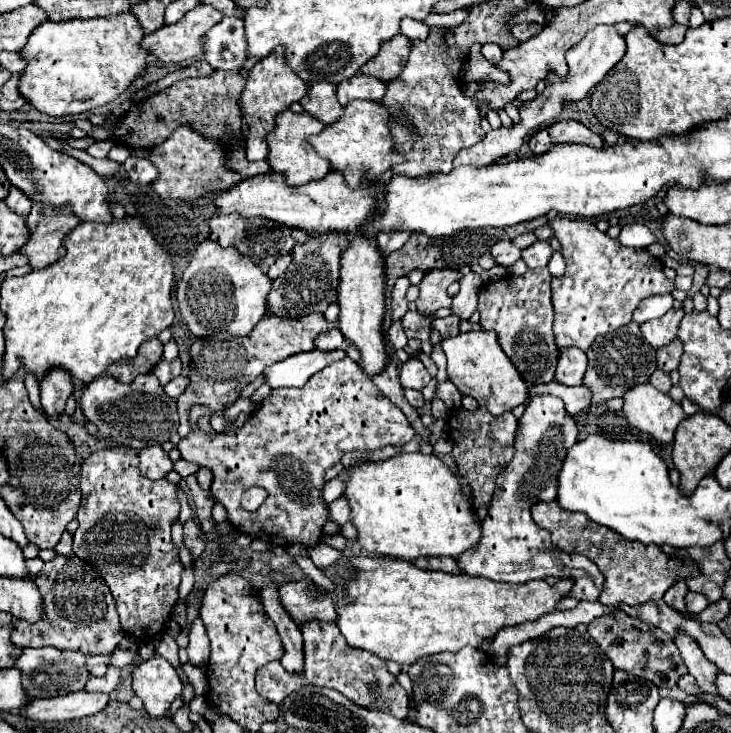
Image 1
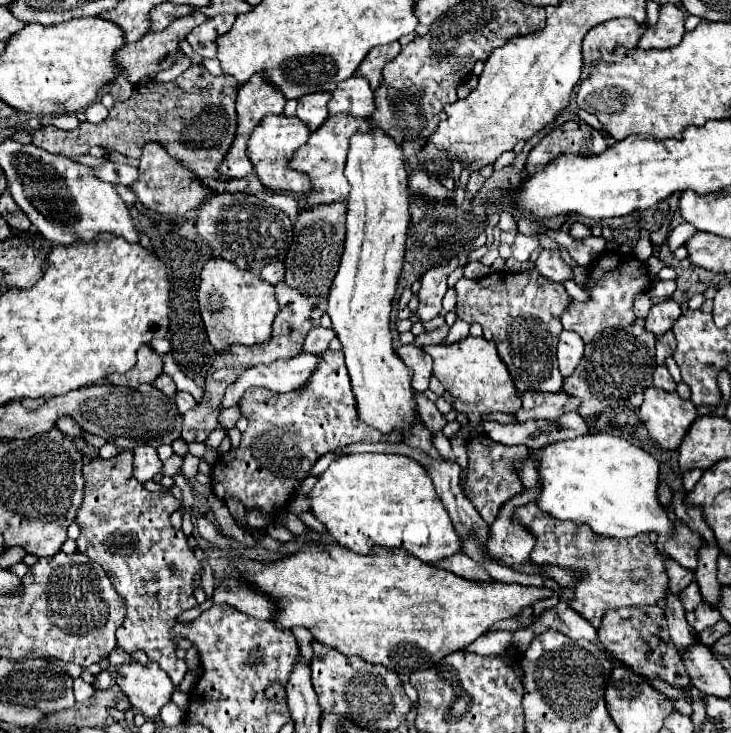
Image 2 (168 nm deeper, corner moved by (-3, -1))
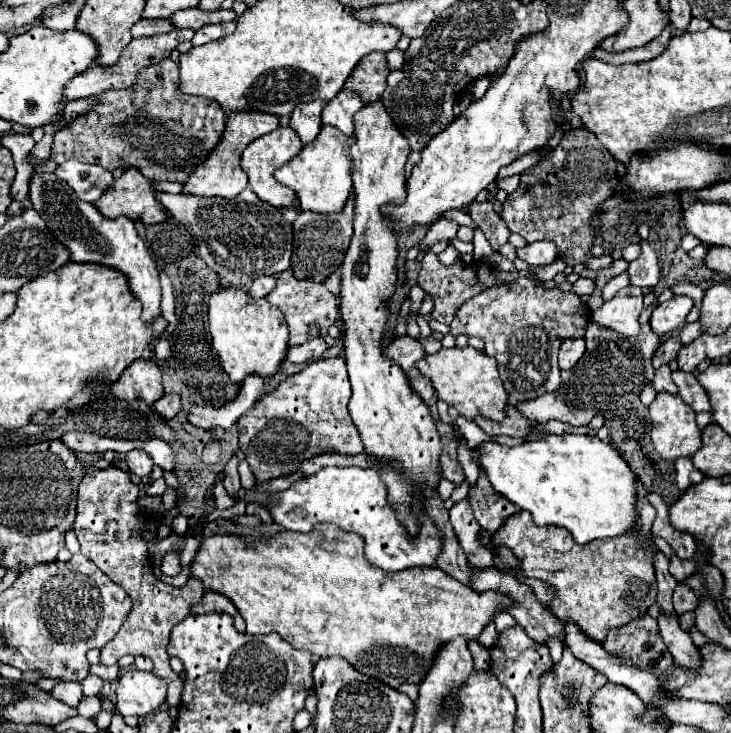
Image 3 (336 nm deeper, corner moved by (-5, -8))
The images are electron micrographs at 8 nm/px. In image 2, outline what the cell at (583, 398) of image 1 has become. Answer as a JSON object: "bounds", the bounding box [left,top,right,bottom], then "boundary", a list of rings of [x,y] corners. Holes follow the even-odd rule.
{"bounds":[516,392,580,422],"boundary":[[[524,392],[522,394],[522,408],[516,412],[518,422],[528,418],[546,418],[556,420],[568,412],[576,412],[580,408],[580,400],[572,398],[564,392]]]}

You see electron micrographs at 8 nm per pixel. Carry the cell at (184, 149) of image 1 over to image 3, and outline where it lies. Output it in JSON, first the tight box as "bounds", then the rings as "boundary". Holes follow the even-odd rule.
{"bounds":[94,167,168,225],"boundary":[[[130,167],[120,179],[114,179],[114,185],[94,203],[94,207],[104,217],[128,217],[132,221],[142,221],[144,225],[156,225],[166,221],[168,215],[162,205],[154,199],[154,181],[148,181],[138,169]]]}

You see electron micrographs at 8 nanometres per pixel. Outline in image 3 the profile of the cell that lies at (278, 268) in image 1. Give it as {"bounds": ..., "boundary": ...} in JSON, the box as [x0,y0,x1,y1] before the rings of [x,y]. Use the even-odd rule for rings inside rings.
{"bounds":[248,277,274,299],"boundary":[[[258,277],[250,289],[248,289],[248,295],[252,299],[260,299],[260,297],[266,297],[270,291],[274,289],[274,277]]]}

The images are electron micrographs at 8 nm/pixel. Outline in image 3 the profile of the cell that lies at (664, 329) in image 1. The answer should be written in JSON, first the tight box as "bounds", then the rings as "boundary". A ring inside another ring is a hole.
{"bounds":[650,295,694,335],"boundary":[[[674,295],[672,299],[656,305],[650,317],[650,327],[656,335],[670,335],[684,325],[686,315],[694,307],[692,297],[688,295]]]}

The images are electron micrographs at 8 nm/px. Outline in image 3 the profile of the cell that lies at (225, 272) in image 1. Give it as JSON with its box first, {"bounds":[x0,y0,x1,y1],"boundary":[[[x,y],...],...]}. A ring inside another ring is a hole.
{"bounds":[210,289,288,385],"boundary":[[[220,289],[210,297],[210,335],[222,369],[230,381],[242,385],[246,375],[272,377],[280,371],[280,365],[288,351],[288,327],[278,307],[272,307],[266,299],[250,299],[244,289]]]}

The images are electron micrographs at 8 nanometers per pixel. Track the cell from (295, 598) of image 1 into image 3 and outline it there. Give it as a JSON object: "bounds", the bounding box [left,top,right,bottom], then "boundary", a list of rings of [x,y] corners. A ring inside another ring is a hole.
{"bounds":[192,591,246,631],"boundary":[[[208,591],[208,593],[202,595],[200,603],[192,605],[192,613],[210,613],[210,611],[228,613],[228,615],[234,617],[234,627],[236,627],[238,631],[244,631],[244,629],[246,629],[244,619],[240,617],[238,609],[234,607],[234,603],[232,603],[228,597],[224,597],[224,595],[220,595],[220,593],[214,593],[214,591]]]}

